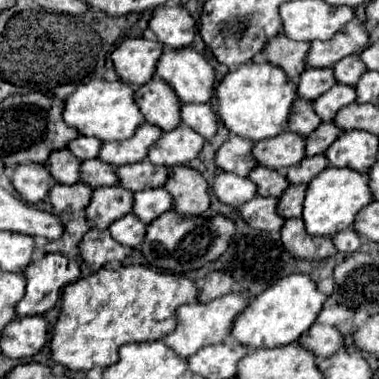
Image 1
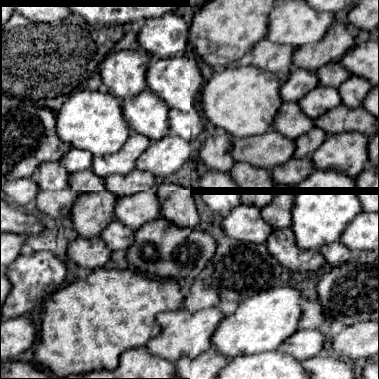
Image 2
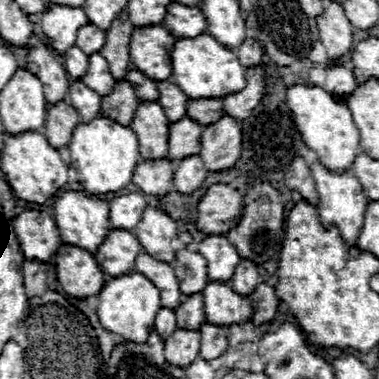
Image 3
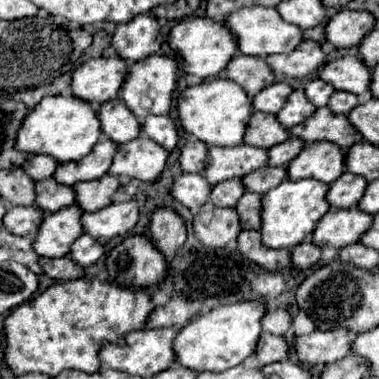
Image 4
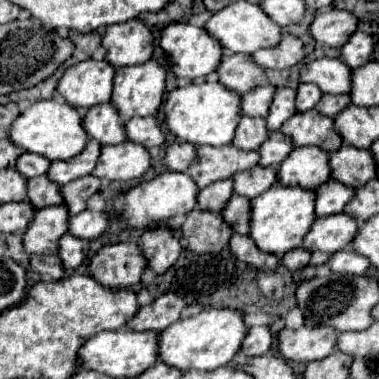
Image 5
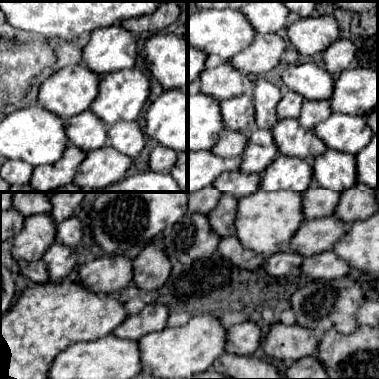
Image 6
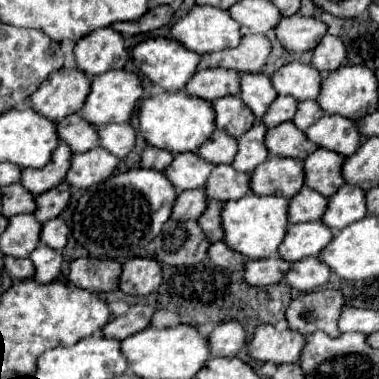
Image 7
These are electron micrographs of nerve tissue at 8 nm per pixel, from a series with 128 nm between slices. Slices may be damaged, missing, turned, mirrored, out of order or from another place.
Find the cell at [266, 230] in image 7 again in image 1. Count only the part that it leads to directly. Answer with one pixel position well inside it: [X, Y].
[334, 198]

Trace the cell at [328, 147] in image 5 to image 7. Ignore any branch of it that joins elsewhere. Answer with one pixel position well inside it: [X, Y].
[284, 140]

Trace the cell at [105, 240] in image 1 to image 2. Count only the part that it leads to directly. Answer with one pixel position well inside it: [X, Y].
[92, 253]

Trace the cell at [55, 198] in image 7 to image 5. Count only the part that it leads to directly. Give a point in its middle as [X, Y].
[75, 194]

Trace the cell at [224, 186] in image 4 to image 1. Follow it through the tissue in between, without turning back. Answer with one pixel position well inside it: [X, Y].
[272, 184]

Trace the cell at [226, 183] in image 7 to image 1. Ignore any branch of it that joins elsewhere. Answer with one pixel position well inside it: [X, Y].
[299, 174]

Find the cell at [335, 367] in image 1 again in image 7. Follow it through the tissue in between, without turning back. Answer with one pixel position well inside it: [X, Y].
[231, 376]

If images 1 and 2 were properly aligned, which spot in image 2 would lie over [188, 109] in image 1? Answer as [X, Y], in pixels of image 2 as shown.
[189, 113]

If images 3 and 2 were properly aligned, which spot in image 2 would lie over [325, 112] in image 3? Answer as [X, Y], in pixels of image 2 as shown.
[254, 331]

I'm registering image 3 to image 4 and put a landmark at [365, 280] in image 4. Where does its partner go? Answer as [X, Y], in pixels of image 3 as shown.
[276, 6]

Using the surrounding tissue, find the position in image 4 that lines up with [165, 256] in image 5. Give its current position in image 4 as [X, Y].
[167, 255]

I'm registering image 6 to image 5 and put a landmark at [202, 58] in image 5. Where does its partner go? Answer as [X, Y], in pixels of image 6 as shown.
[198, 61]

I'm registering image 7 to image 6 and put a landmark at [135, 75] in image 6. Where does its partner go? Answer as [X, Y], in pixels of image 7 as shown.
[140, 72]

